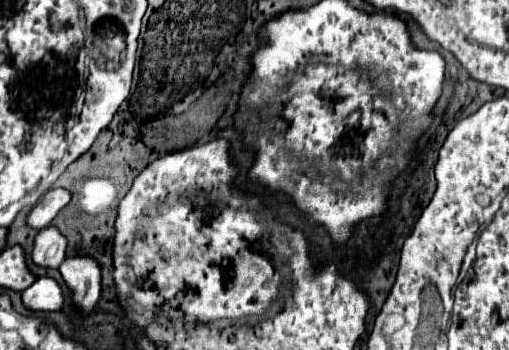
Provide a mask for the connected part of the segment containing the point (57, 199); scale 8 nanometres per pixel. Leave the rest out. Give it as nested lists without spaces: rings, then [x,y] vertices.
[[[53,188],[49,190],[45,196],[41,196],[41,200],[37,202],[37,206],[33,206],[27,214],[27,226],[41,230],[45,226],[51,224],[51,220],[57,216],[57,212],[69,204],[71,194],[65,188]]]

